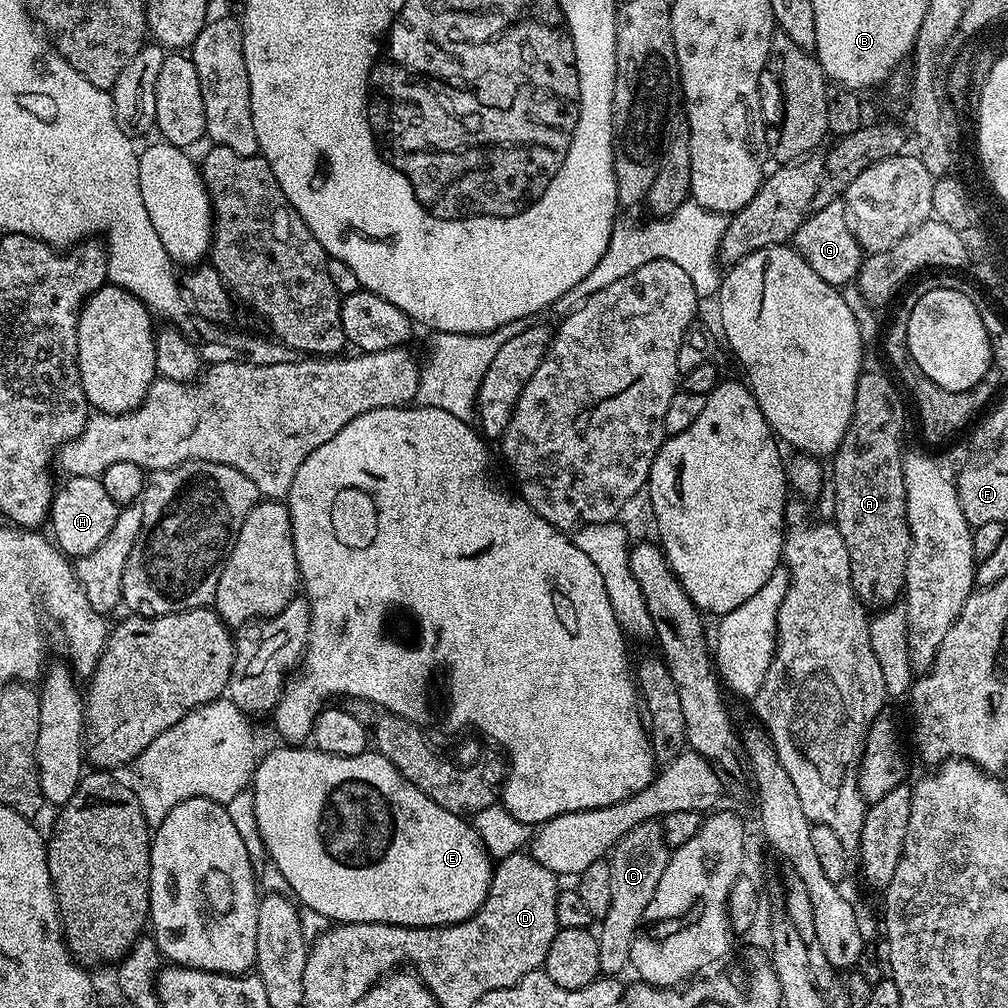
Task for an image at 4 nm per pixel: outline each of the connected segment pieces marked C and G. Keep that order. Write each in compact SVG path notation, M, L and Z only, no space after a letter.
M655 819L634 826L613 846L608 865L610 866L610 910L599 921L598 962L605 977L616 978L630 964L630 946L636 933L641 931L644 911L658 890L658 878L668 865L670 849L664 840L664 829Z
M843 199L831 200L826 206L815 209L798 226L790 241L799 256L804 259L806 266L822 278L822 282L837 286L848 286L859 277L866 253L854 238L852 228L848 224L848 209L844 207Z

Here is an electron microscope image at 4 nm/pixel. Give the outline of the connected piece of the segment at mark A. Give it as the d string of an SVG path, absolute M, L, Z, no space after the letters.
M861 371L858 378L850 426L830 460L830 496L832 492L832 500L836 503L836 529L838 534L842 534L846 550L850 554L850 574L856 596L860 603L869 609L883 610L901 599L904 591L904 571L912 545L910 526L906 518L906 482L902 478L902 462L906 451L904 404L900 401L900 392L892 385L890 377L883 376L880 372L868 371Z

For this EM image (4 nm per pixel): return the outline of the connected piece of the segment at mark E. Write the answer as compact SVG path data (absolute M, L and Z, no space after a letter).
M311 746L284 747L288 748L276 748L273 752L268 752L265 756L263 753L263 755L259 757L256 765L256 773L252 775L252 782L250 785L250 793L252 792L252 816L256 819L256 832L260 835L260 840L264 843L265 850L268 851L267 859L274 866L278 866L278 870L282 870L282 878L286 878L286 882L288 883L288 892L291 893L303 907L314 910L318 914L322 914L329 922L339 922L342 924L401 924L403 928L440 928L443 924L461 924L462 921L470 919L471 916L475 916L478 909L482 906L482 902L488 896L488 887L492 881L492 873L494 871L494 860L493 857L489 856L488 851L484 849L482 838L476 833L475 827L473 827L469 821L467 824L467 822L464 821L467 819L465 819L461 813L451 812L442 806L438 806L438 802L434 802L434 798L422 794L422 790L418 790L418 786L414 786L410 783L385 756L381 756L380 753L375 750L369 750L357 756L335 756L334 754L319 752L317 748Z

